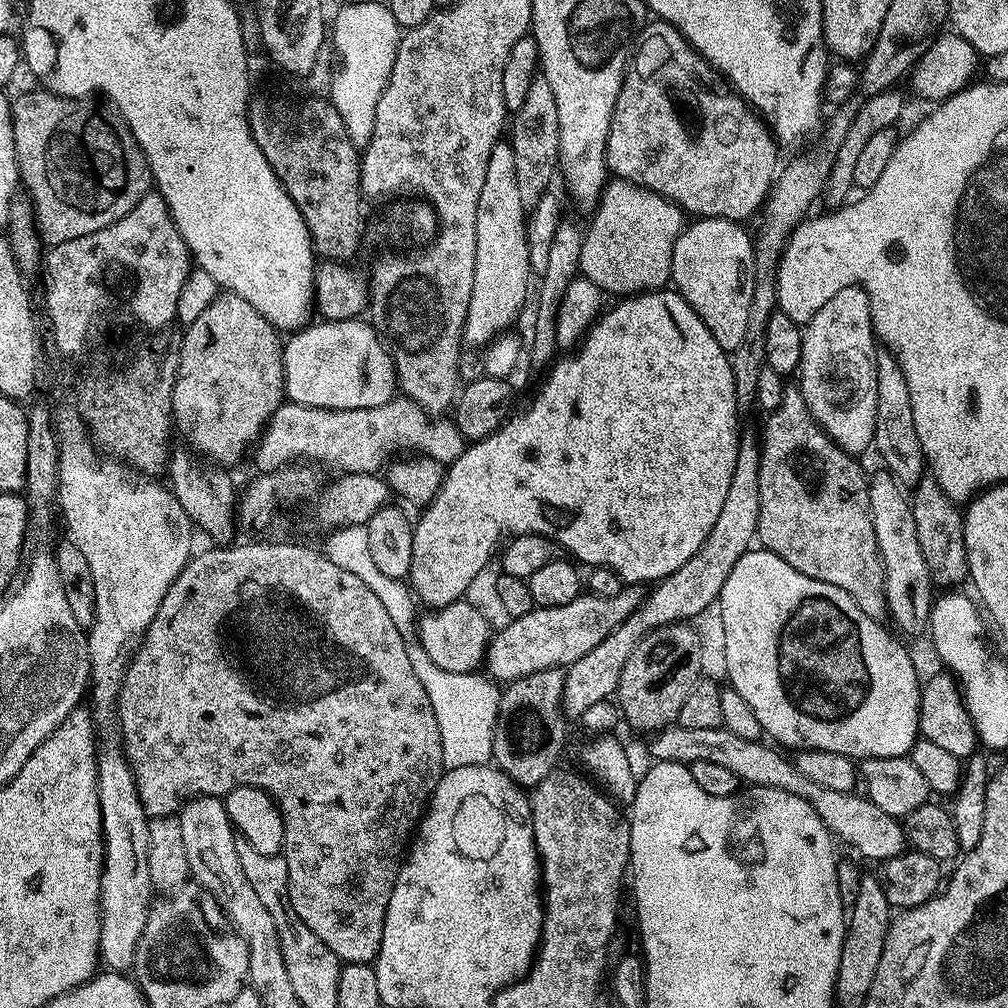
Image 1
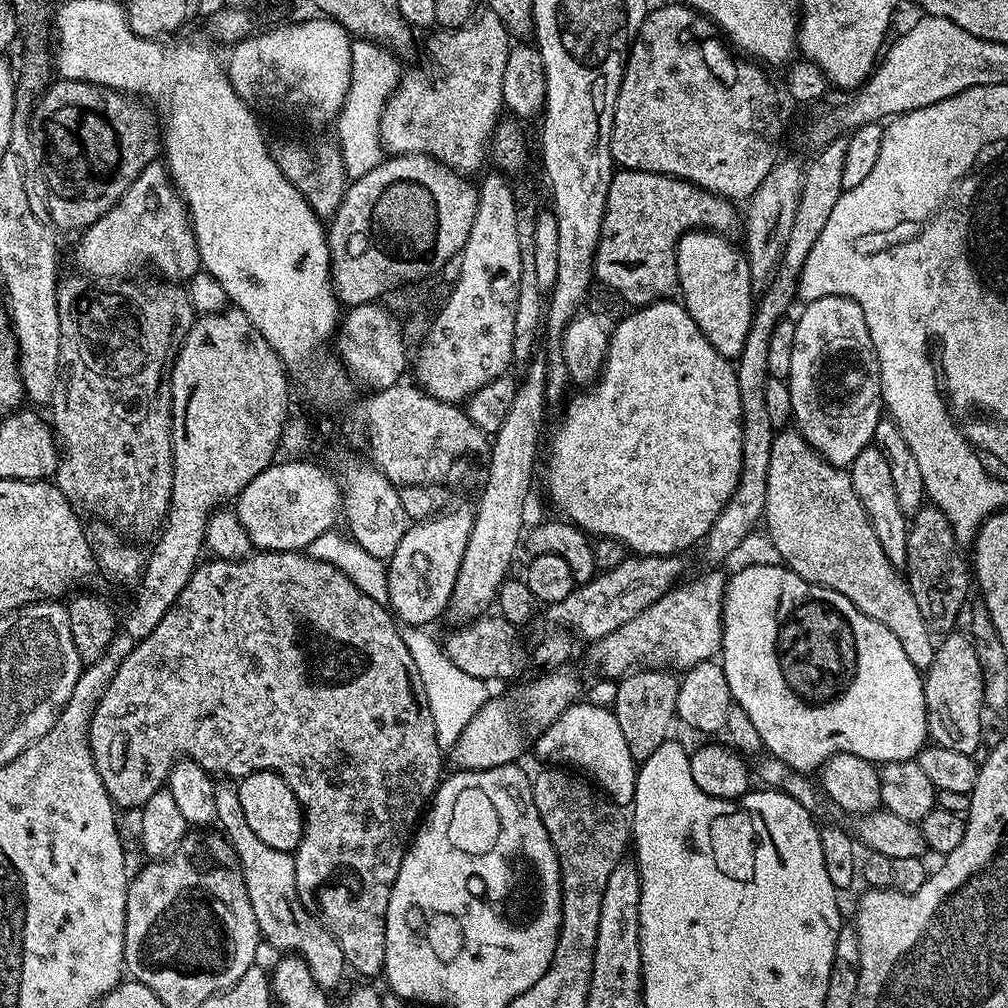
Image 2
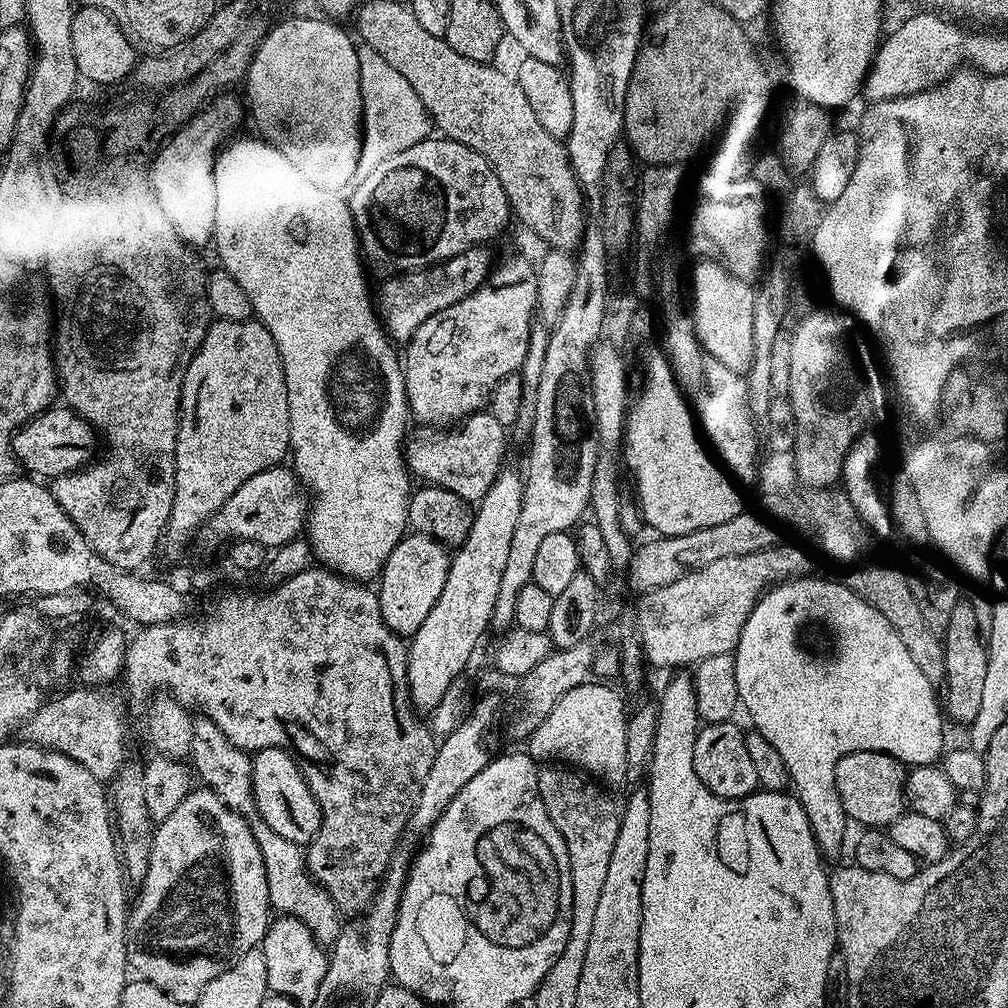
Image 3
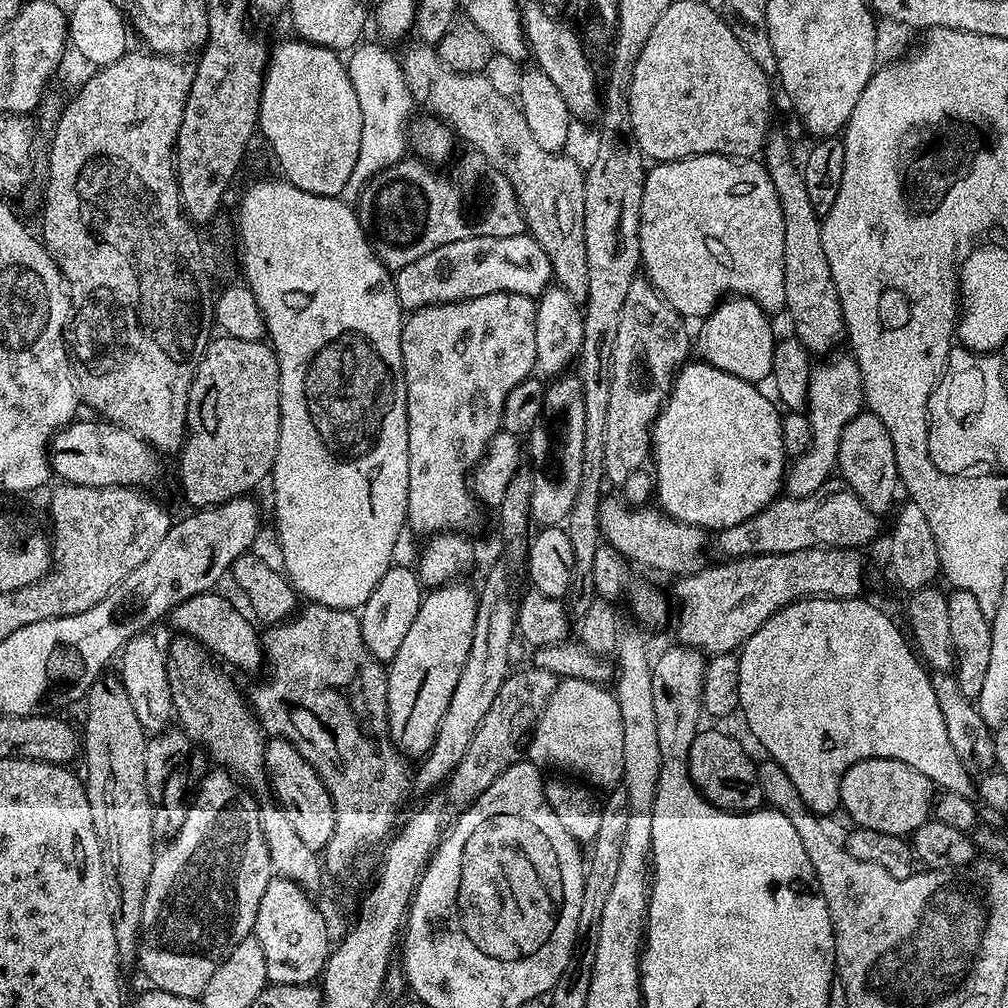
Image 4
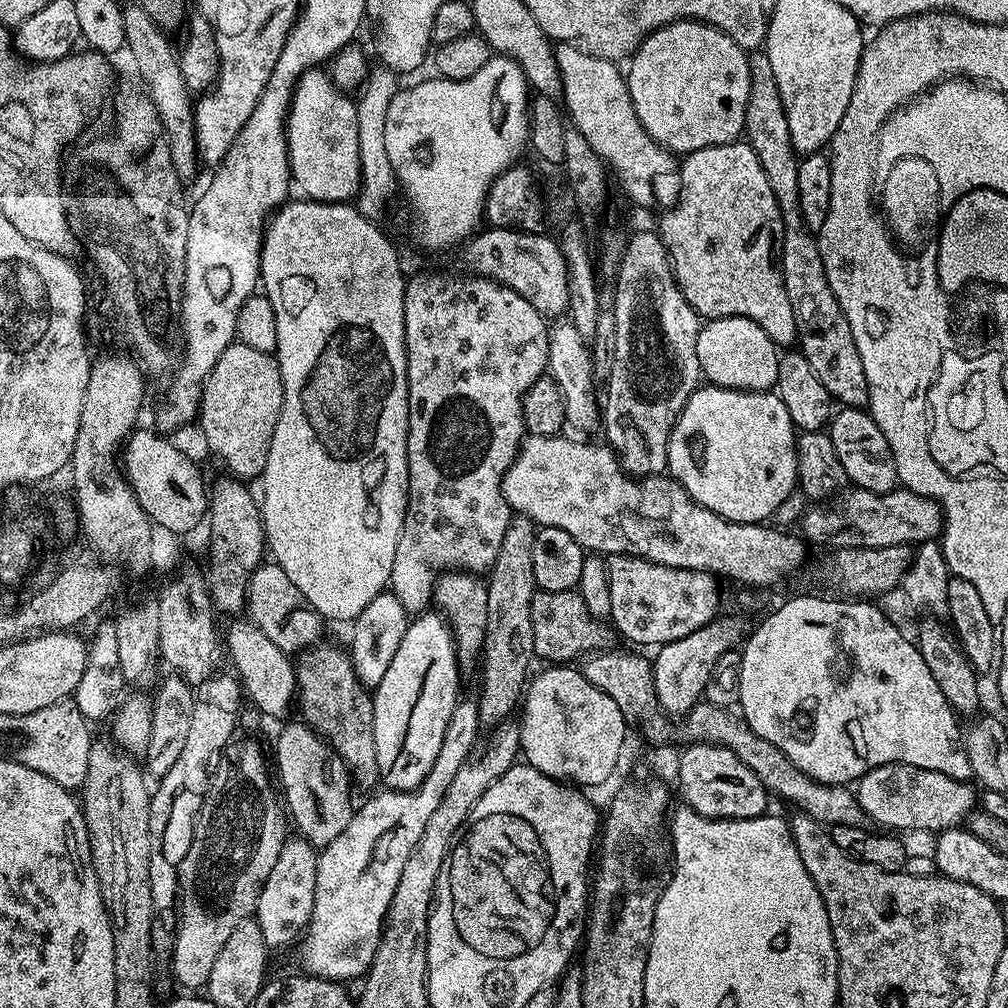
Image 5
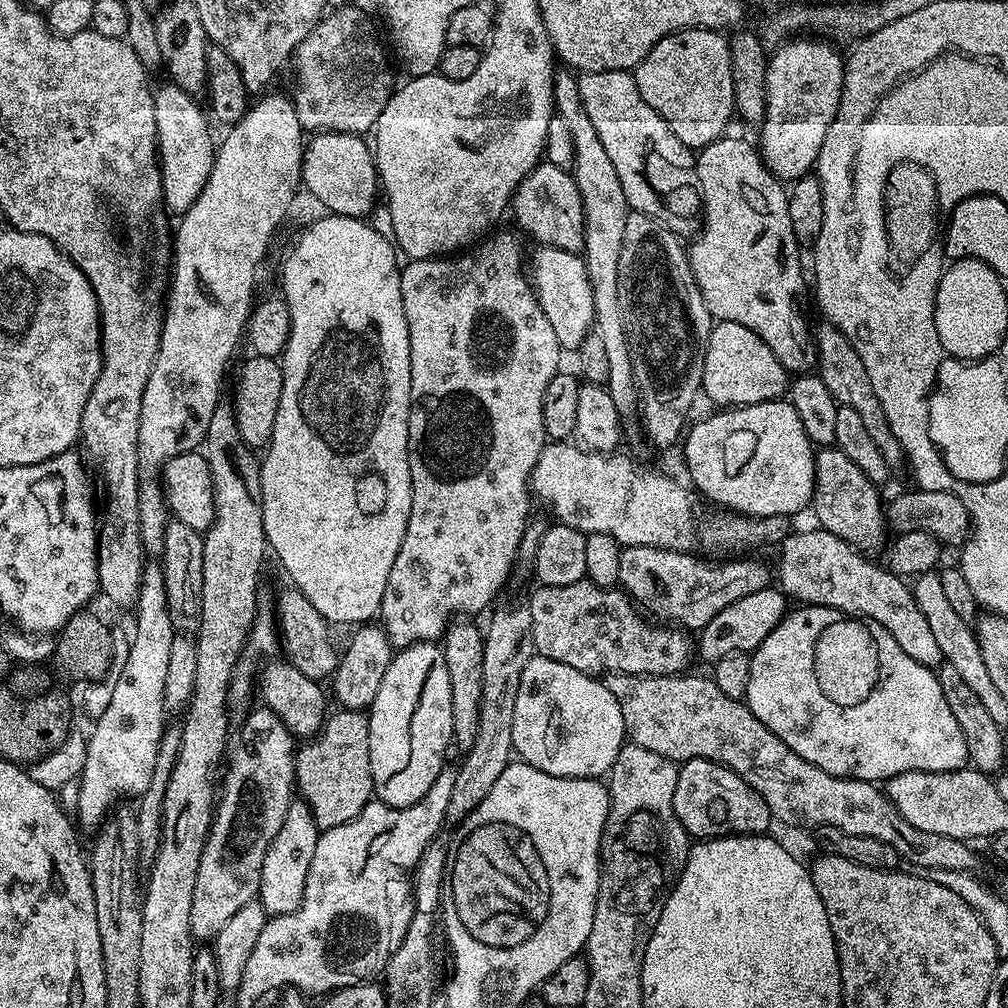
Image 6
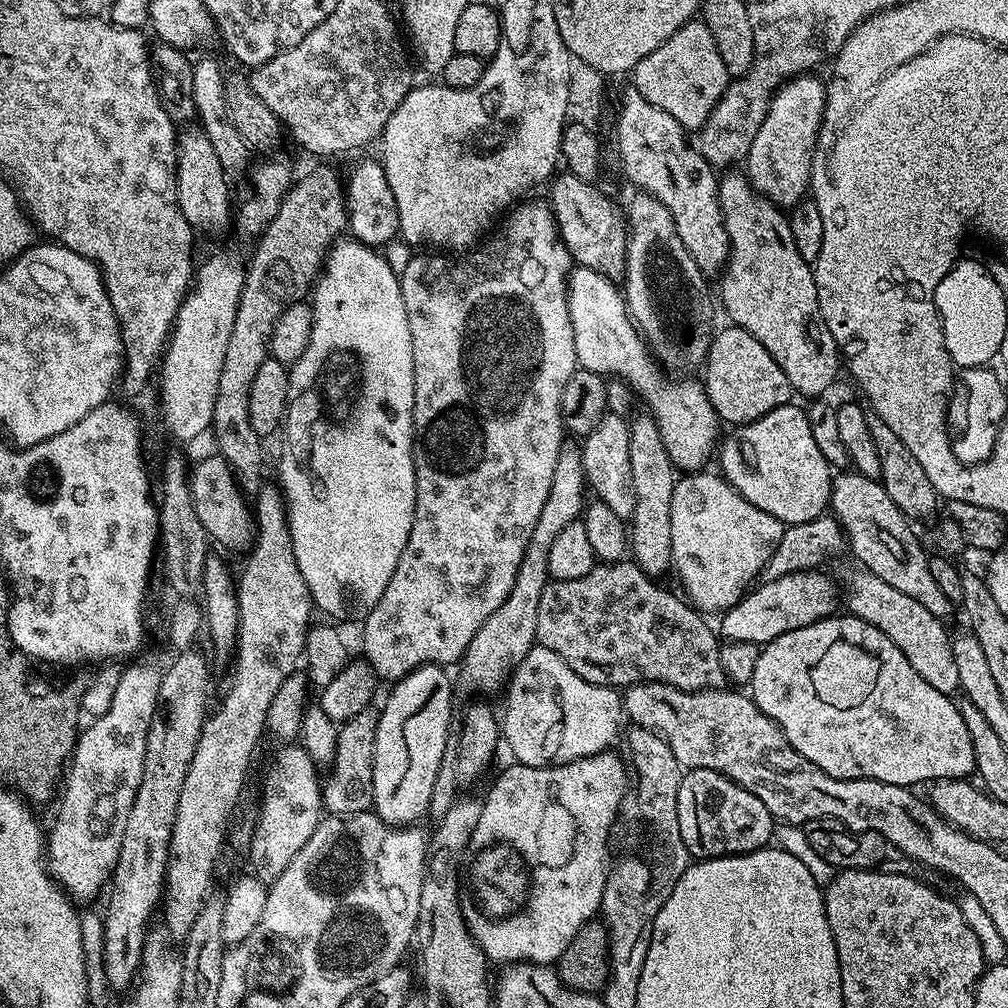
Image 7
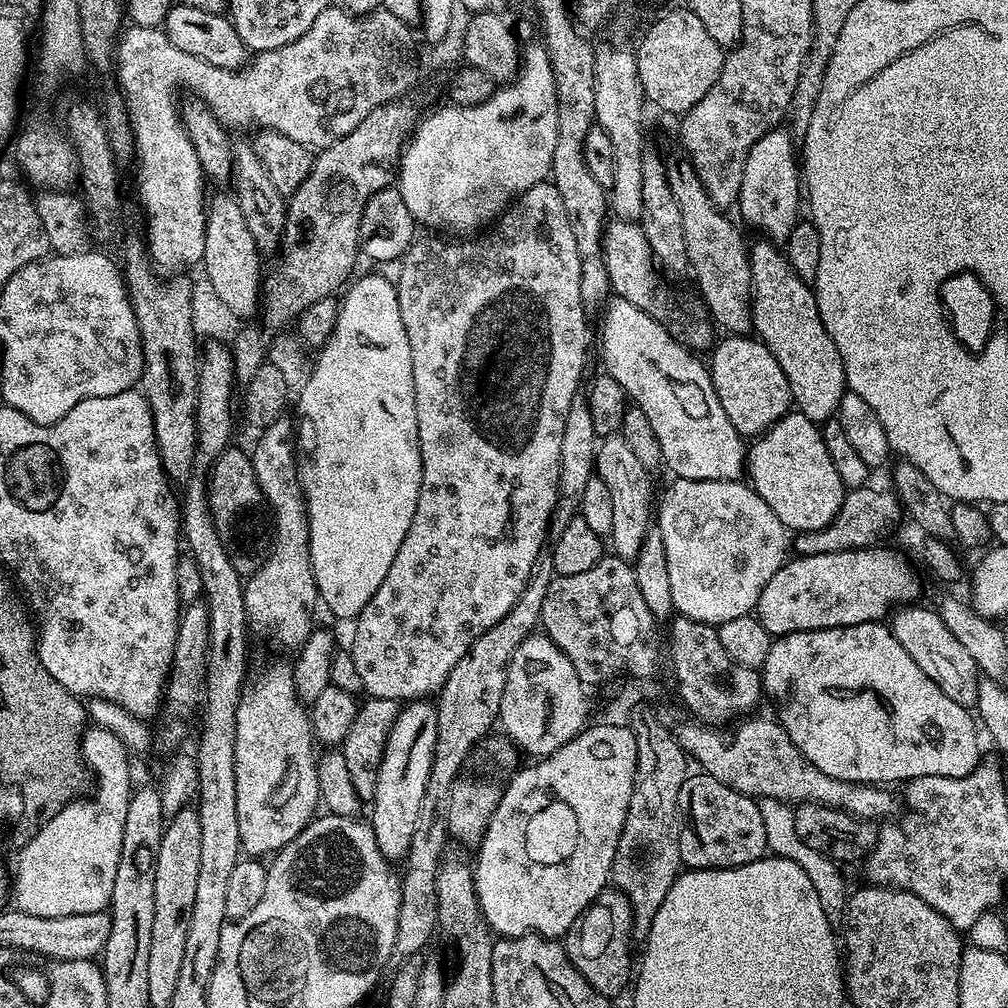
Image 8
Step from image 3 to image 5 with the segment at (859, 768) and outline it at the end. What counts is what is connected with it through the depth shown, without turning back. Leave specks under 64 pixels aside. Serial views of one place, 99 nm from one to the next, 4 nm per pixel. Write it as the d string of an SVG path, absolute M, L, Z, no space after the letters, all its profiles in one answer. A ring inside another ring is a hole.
M883 764L878 766L855 781L854 791L856 801L860 804L860 809L863 810L869 821L874 820L878 823L875 825L878 825L881 829L899 830L901 833L916 831L939 834L945 828L961 827L967 821L970 813L977 807L977 789L969 781L955 780L946 774L938 774L938 770L922 770L918 766L910 766L909 764Z

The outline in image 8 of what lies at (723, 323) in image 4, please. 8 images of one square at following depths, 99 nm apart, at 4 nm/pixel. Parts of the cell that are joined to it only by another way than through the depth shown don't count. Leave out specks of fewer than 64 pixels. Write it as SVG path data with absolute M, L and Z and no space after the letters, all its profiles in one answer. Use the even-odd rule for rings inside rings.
M731 334L723 338L725 340L721 344L719 341L710 352L714 394L718 394L718 402L722 402L722 410L726 410L726 418L734 422L734 430L738 430L741 437L762 436L783 416L788 415L793 407L790 382L786 382L786 374L782 374L782 366L778 366L778 358L770 354L770 350L760 339L753 338L751 335Z

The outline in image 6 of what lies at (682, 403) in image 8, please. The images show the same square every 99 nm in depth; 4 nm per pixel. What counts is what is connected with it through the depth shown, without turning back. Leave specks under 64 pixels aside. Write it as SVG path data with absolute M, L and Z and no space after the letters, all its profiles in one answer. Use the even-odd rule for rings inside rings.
M540 246L537 249L532 256L532 264L530 256L530 283L536 293L536 301L542 306L542 314L546 314L546 322L550 322L550 326L554 326L554 334L558 338L561 349L579 349L581 342L593 331L596 322L594 294L590 288L590 278L584 265L584 257L575 252L547 246Z

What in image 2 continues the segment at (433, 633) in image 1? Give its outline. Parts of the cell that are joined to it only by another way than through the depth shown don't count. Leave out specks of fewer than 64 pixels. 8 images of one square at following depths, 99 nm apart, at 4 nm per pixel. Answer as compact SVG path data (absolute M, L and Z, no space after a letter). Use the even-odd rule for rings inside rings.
M485 614L463 626L456 626L448 637L443 637L442 647L458 670L466 670L466 674L474 674L474 678L485 682L508 680L523 670L524 660L526 664L526 648L524 652L516 632L519 632L517 625L511 624L505 616Z

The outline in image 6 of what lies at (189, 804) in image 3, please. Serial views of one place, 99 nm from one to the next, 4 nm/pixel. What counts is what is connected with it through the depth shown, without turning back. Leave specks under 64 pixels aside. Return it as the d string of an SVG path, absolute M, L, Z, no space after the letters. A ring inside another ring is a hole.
M257 706L244 720L240 728L240 741L231 749L232 765L224 776L224 785L219 785L218 799L214 804L212 825L208 831L208 840L204 843L202 858L198 862L198 878L194 882L194 902L190 910L192 934L197 941L208 942L215 938L246 906L246 902L257 899L262 878L262 866L266 858L266 850L272 839L282 830L282 822L286 818L286 810L294 799L294 785L296 782L296 754L297 741L286 730L282 718L274 714L274 710Z

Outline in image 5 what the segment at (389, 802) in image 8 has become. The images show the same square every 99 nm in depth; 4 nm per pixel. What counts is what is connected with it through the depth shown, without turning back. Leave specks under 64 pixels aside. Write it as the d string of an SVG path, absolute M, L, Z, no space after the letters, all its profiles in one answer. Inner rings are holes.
M428 610L423 614L417 615L409 623L406 634L402 634L402 643L398 646L398 654L394 654L394 662L390 662L382 682L378 682L378 686L372 692L372 705L374 706L374 754L378 758L379 779L382 781L382 784L384 780L383 787L385 789L394 792L413 792L424 781L426 774L430 774L430 770L434 766L434 758L438 758L438 750L442 750L442 738L446 734L446 726L450 722L450 714L454 714L458 697L461 695L461 693L459 694L460 683L462 683L462 677L460 675L460 667L456 661L456 644L452 640L451 628L448 627L444 617L435 611Z

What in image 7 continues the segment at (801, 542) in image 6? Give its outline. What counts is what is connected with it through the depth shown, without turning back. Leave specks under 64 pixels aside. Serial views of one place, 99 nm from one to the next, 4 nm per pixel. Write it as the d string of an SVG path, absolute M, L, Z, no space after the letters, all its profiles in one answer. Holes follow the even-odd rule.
M852 566L852 569L844 576L844 590L842 586L842 600L848 603L847 611L853 616L862 618L870 622L902 654L906 654L906 662L934 686L944 696L952 696L960 692L960 679L958 678L958 669L954 663L954 654L952 653L952 641L950 632L944 629L945 621L941 617L930 614L926 606L919 602L914 602L914 598L902 594L902 590L894 590L894 586L889 586L878 578L878 574L868 572L865 568Z

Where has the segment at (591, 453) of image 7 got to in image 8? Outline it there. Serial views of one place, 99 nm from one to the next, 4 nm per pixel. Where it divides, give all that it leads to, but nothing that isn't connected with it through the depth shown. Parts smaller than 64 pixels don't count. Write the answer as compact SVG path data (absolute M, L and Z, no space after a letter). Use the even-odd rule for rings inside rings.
M617 434L603 437L596 449L596 471L602 482L614 494L614 530L610 537L610 548L621 560L635 561L638 550L642 550L642 542L649 528L654 524L654 492L652 496L652 480L649 469L638 462L638 458L626 446L624 437Z

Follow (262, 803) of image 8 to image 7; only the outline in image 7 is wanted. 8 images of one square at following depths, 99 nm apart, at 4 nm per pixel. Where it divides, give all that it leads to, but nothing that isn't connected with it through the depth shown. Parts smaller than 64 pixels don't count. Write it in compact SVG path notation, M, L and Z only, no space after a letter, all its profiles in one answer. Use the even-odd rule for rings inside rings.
M280 746L276 752L276 764L264 772L264 805L260 808L260 817L252 828L252 843L246 849L246 855L252 859L251 871L259 880L271 882L277 880L286 866L310 842L310 834L318 830L324 810L322 780L316 772L318 766L299 746Z

